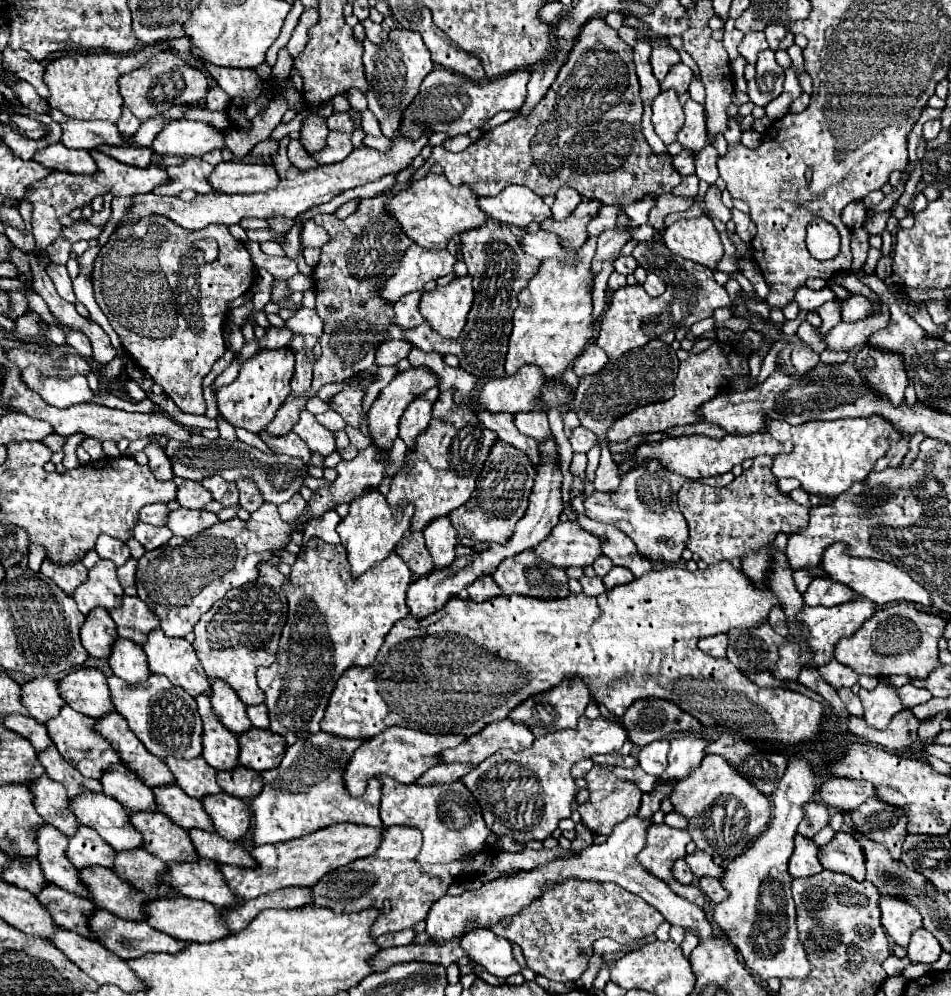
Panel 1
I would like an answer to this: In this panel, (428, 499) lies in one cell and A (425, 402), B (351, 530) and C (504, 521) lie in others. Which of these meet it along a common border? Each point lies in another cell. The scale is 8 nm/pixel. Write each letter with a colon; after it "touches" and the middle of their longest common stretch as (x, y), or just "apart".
A: touches (428, 422)
B: touches (402, 508)
C: touches (477, 478)

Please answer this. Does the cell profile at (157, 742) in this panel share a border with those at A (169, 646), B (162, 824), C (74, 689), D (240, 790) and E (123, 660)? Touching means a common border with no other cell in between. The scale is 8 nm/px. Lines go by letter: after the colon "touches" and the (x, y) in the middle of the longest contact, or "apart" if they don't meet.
A: touches (174, 684)
B: apart
C: touches (110, 695)
D: apart
E: touches (130, 682)

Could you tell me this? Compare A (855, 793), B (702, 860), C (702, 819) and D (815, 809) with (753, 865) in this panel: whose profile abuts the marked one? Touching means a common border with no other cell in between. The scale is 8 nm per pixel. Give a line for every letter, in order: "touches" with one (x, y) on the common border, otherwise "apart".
A: touches (819, 787)
B: touches (724, 872)
C: touches (755, 836)
D: touches (804, 814)

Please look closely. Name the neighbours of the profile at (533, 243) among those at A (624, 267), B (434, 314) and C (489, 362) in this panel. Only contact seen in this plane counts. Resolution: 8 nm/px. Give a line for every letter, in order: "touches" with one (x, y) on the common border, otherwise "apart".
A: apart
B: apart
C: touches (524, 251)

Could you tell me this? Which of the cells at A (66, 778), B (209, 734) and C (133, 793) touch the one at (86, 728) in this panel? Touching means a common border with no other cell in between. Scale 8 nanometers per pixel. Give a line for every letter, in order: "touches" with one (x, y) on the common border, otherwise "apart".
A: touches (74, 766)
B: apart
C: touches (109, 768)

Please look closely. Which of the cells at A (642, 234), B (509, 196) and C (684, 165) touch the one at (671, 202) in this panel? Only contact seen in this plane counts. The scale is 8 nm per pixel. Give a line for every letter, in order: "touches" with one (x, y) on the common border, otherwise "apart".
A: touches (653, 227)
B: apart
C: apart

